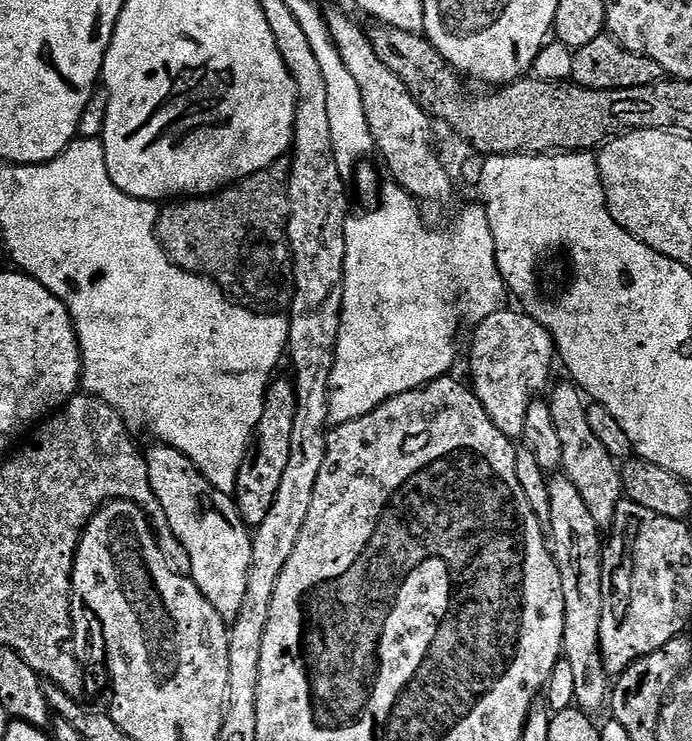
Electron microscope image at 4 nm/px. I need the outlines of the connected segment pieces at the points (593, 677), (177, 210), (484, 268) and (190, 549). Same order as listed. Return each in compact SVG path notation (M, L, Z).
M563 474L549 479L550 522L546 526L550 537L552 556L562 574L562 598L566 598L566 626L564 627L563 659L570 662L574 670L575 707L589 714L596 714L600 707L610 700L610 673L604 668L600 654L600 606L604 600L602 578L602 536L601 525L590 518L590 510L578 494L578 486Z
M287 159L275 160L270 166L250 174L244 180L239 180L236 184L230 185L210 196L198 196L195 198L184 198L179 202L169 203L159 209L156 218L156 237L159 238L164 253L168 259L186 272L195 272L197 276L206 276L220 289L231 297L232 300L247 306L253 310L267 310L269 313L276 314L281 310L292 307L292 299L296 293L296 287L292 281L292 247L288 244L288 219L290 218L290 163Z
M390 180L388 184L381 185L378 201L380 204L373 212L368 212L360 217L350 214L346 220L346 259L343 266L344 290L343 310L340 319L338 346L335 348L334 368L331 371L331 394L328 399L328 419L331 425L345 424L354 418L364 417L382 405L390 397L400 393L409 392L412 389L423 388L438 377L447 375L456 358L456 336L462 320L470 323L480 323L490 314L498 314L505 311L510 293L502 274L498 270L498 258L494 250L494 234L490 234L490 222L486 218L486 210L483 203L476 202L469 208L460 212L460 217L449 228L427 228L420 217L421 205L415 196L411 196L402 185Z
M153 443L152 449L147 449L146 459L150 474L150 490L160 499L162 510L166 514L166 522L170 522L170 530L178 538L178 542L190 554L190 570L192 581L202 590L206 602L218 610L225 622L238 618L238 610L242 610L242 602L246 598L246 578L250 574L250 558L252 557L252 532L240 517L236 509L236 501L231 495L218 490L205 476L178 450L169 444Z

